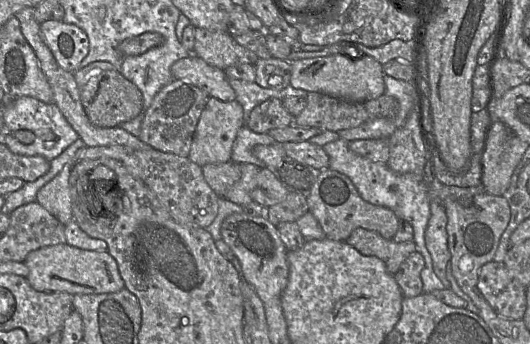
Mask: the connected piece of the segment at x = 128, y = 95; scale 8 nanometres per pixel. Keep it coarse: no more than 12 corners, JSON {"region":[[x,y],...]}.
{"region":[[118,69],[80,88],[90,122],[120,127],[142,111],[143,96]]}

